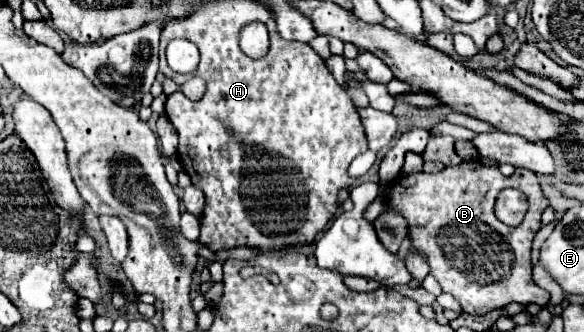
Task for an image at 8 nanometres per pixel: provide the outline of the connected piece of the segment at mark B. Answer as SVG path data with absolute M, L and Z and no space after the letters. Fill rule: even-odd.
M465 160L459 166L447 166L445 170L437 174L417 172L409 176L399 176L389 186L387 194L387 206L395 212L399 212L407 224L409 224L409 240L417 248L419 254L427 258L429 274L441 284L443 292L451 294L467 314L487 314L489 310L501 308L509 302L517 304L539 304L541 308L549 304L549 292L539 288L531 278L531 242L541 228L541 214L547 208L547 198L543 196L537 176L529 170L517 168L515 174L503 176L499 168L487 168L479 160ZM515 188L527 196L529 210L523 218L523 222L515 228L503 224L495 216L495 198L501 190Z

